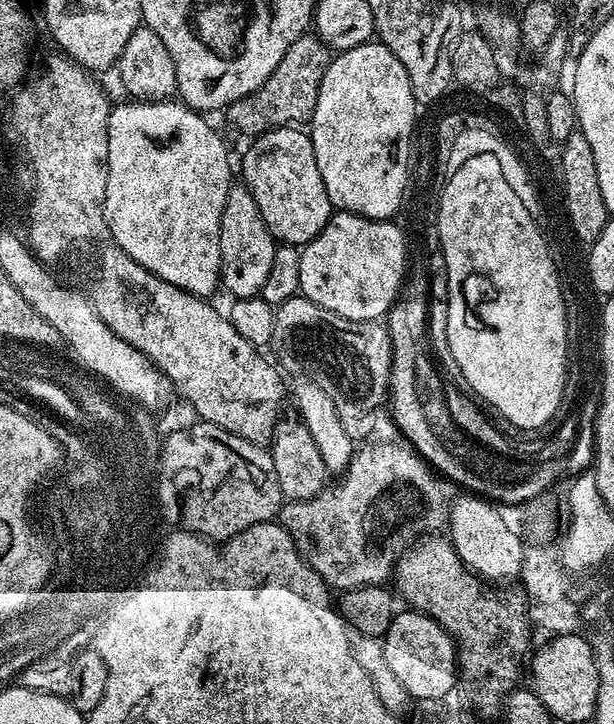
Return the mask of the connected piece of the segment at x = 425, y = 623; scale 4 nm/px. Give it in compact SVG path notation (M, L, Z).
M400 610L392 617L390 626L382 638L386 650L386 663L390 670L406 686L413 701L440 700L448 696L458 684L458 657L456 644L450 634L434 618L424 612Z

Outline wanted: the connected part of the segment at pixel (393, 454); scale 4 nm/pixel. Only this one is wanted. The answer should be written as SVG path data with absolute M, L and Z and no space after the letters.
M365 443L355 449L347 471L335 481L336 485L331 485L332 492L330 488L309 500L289 500L281 503L278 513L279 524L290 534L301 558L332 590L384 584L387 576L389 579L393 575L403 552L407 552L417 540L429 534L439 533L439 528L443 524L445 527L450 520L450 504L449 501L444 501L444 492L440 489L441 481L411 447L403 443L372 443Z

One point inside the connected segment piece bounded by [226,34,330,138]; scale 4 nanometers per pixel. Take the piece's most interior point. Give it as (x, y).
(287, 98)

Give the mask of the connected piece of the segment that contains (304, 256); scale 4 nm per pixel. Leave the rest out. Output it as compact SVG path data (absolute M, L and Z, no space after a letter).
M337 211L308 244L300 248L300 290L310 302L347 320L379 321L396 303L406 279L406 260L370 260L360 256L366 222L352 212Z

